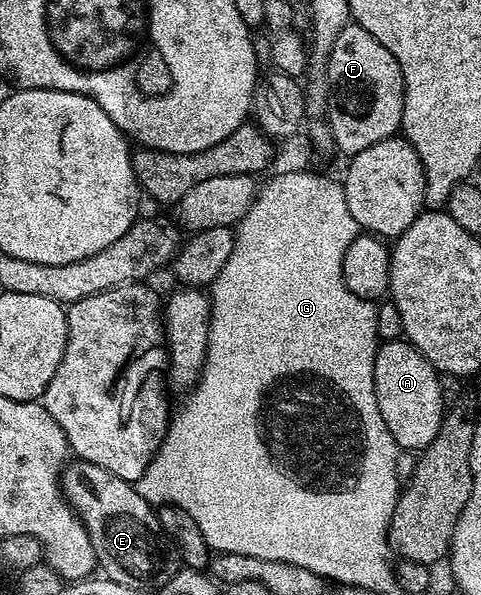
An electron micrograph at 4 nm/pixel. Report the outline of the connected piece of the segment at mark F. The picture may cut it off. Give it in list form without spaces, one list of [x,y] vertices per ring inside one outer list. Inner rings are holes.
[[[350,23],[339,31],[339,39],[335,39],[331,47],[328,75],[327,120],[338,150],[352,155],[363,151],[363,147],[371,147],[371,143],[394,136],[400,130],[405,94],[403,71],[395,55],[391,55],[391,51],[387,51],[371,31],[363,31],[363,27],[356,23]]]

